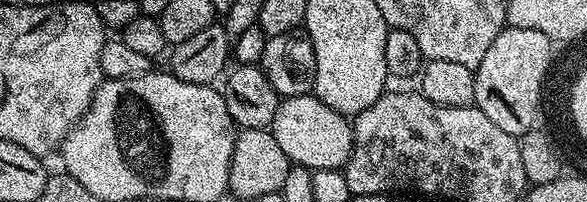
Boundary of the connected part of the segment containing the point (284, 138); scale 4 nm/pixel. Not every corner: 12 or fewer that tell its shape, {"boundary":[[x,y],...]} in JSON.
{"boundary":[[312,93],[283,98],[270,132],[292,165],[343,170],[352,121]]}

